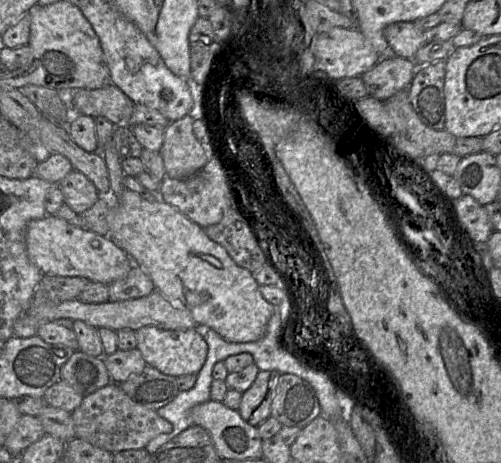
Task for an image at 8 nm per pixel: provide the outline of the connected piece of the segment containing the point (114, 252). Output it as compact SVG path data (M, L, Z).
M46 215L28 224L26 248L29 259L44 275L81 277L107 285L124 279L135 265L110 236L77 227L57 215Z

